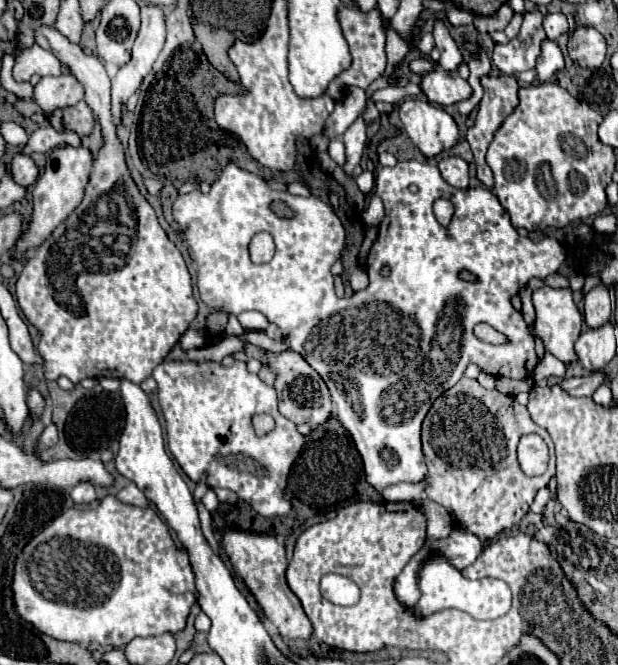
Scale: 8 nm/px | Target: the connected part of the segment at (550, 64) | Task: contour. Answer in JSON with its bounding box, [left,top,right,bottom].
[535,40,565,82]

